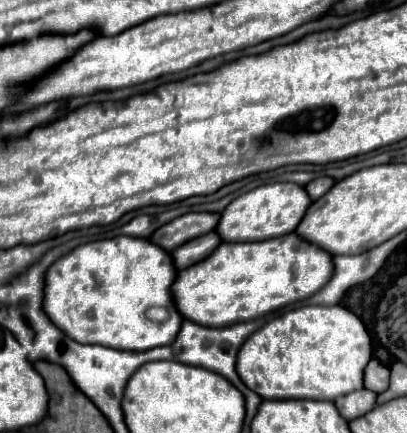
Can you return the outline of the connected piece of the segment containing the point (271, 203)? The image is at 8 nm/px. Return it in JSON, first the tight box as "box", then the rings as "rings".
{"box":[216,183,310,243],"rings":[[[270,183],[262,185],[254,191],[248,191],[240,197],[236,197],[222,213],[220,221],[216,225],[216,233],[224,243],[246,243],[246,241],[264,241],[274,239],[280,235],[288,235],[296,229],[300,219],[304,217],[304,209],[310,205],[306,201],[306,193],[302,193],[304,187],[296,183]]]}

